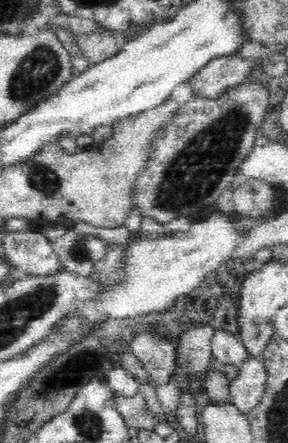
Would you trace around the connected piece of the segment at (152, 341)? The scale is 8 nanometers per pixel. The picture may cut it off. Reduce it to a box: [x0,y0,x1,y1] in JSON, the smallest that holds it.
[131,333,176,385]

